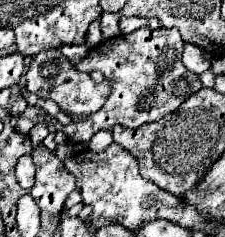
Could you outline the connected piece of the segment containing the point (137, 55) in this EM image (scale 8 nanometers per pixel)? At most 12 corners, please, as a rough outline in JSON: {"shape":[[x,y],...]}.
{"shape":[[178,30],[102,40],[74,68],[114,80],[102,110],[64,126],[88,142],[138,128],[202,88]]}

